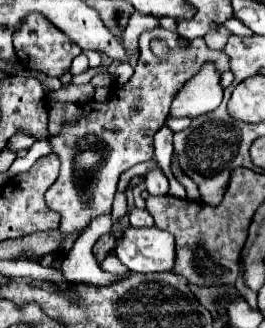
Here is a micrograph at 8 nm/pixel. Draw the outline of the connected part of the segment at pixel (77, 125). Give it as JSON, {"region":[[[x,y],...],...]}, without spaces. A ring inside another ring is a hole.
{"region":[[[155,26],[139,36],[139,62],[133,76],[123,86],[111,86],[109,100],[89,100],[81,104],[81,116],[73,124],[65,124],[57,136],[49,136],[51,148],[61,158],[61,172],[57,182],[47,190],[45,202],[51,210],[61,214],[59,230],[67,236],[65,246],[59,250],[61,256],[71,250],[77,234],[81,234],[95,216],[111,210],[119,176],[127,168],[153,158],[153,134],[165,124],[177,92],[203,64],[213,64],[217,72],[223,74],[231,62],[223,50],[211,50],[203,38],[187,40],[187,46],[183,46],[175,32]],[[151,38],[167,40],[171,52],[165,60],[151,54]]]}

